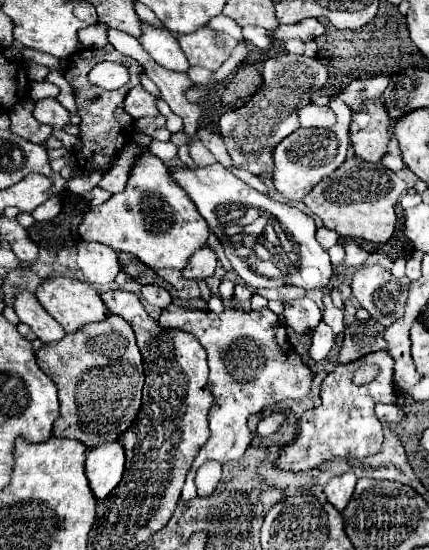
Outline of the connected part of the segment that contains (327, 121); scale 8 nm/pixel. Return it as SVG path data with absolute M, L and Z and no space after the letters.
M308 104L298 110L302 126L316 126L316 128L332 128L336 124L336 114L326 106Z

